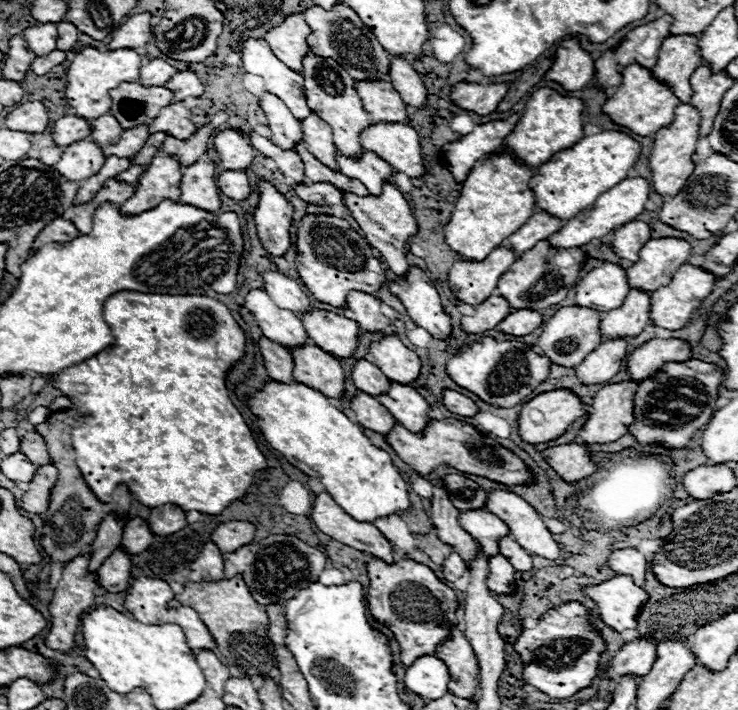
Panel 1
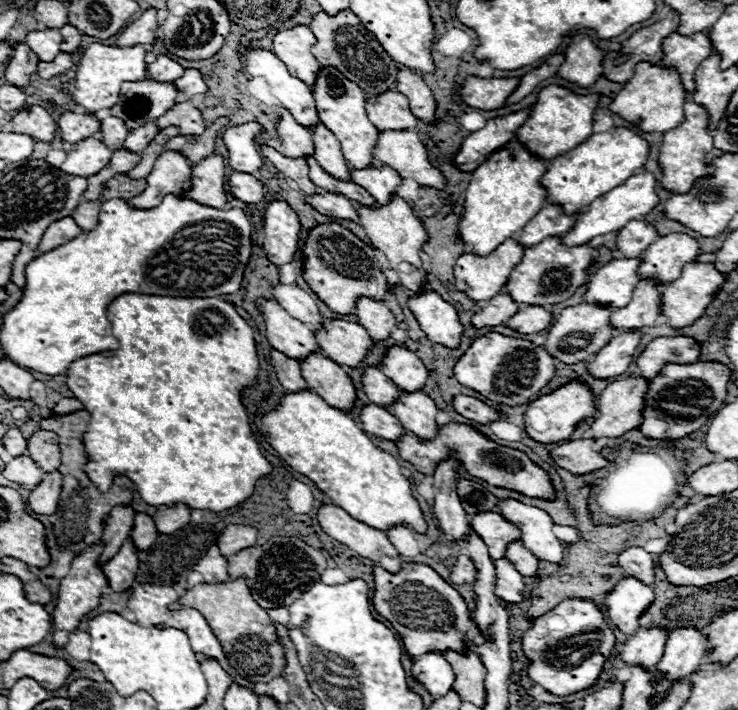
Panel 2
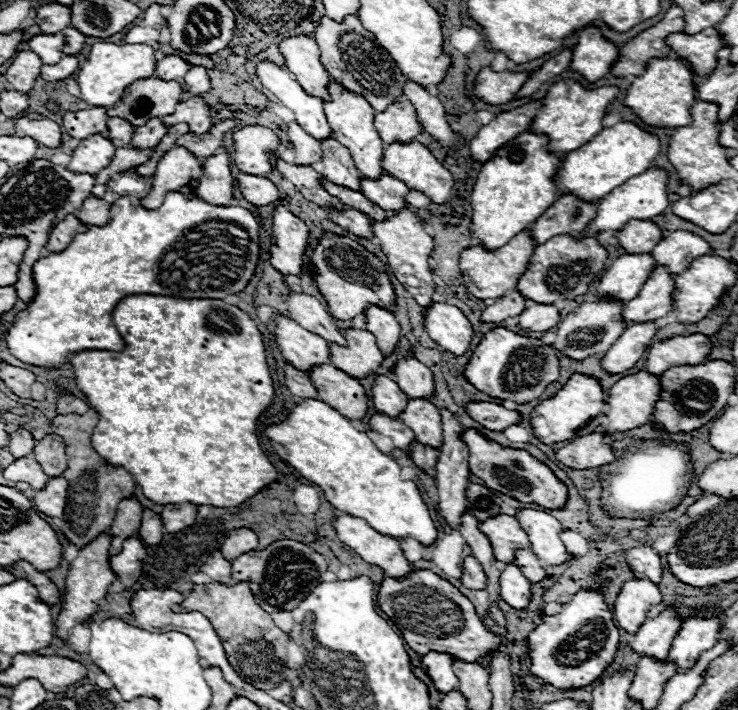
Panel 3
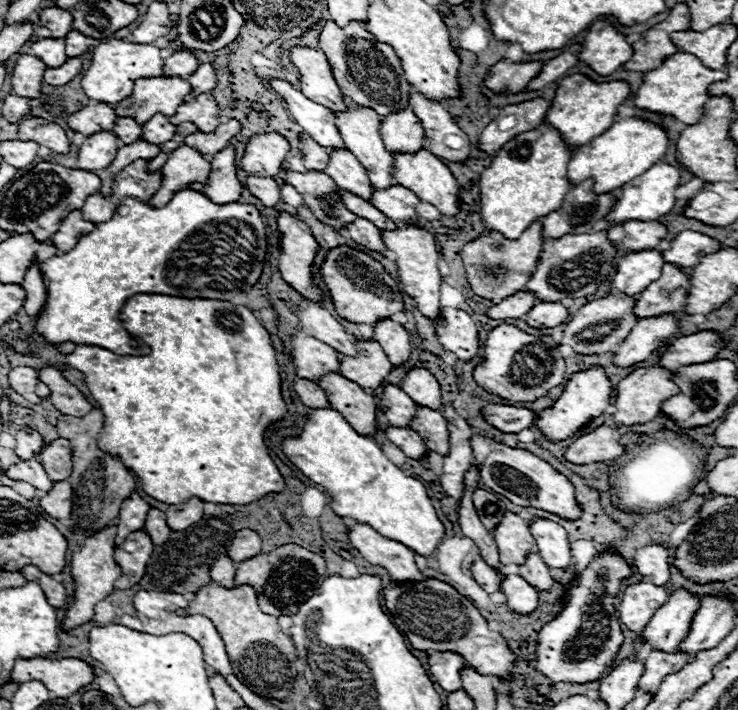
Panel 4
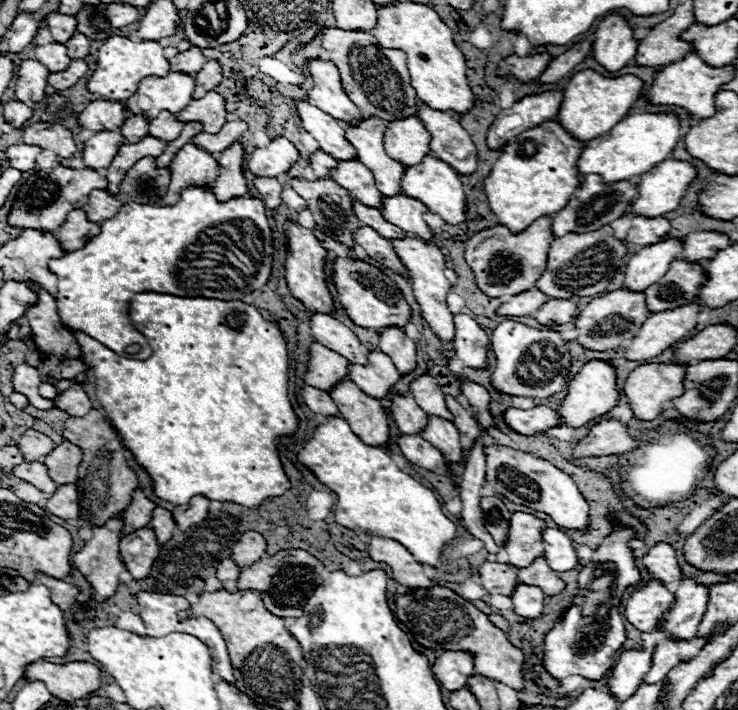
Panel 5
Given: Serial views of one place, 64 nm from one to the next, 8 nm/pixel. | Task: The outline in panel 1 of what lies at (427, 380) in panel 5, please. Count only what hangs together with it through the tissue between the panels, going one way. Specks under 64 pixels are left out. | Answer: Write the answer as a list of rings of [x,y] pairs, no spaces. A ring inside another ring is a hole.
[[[384,334],[370,344],[372,362],[394,382],[412,384],[420,372],[420,358],[404,346],[398,334]]]

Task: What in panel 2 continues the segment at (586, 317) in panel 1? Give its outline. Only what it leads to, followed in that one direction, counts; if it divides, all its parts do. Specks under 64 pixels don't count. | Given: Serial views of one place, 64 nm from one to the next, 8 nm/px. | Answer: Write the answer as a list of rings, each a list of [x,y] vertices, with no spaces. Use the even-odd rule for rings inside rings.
[[[592,304],[568,306],[556,316],[552,326],[548,328],[548,338],[542,344],[542,348],[546,348],[556,360],[564,364],[584,362],[612,338],[612,328],[608,324],[608,318],[610,318],[610,308],[604,306],[592,306]]]

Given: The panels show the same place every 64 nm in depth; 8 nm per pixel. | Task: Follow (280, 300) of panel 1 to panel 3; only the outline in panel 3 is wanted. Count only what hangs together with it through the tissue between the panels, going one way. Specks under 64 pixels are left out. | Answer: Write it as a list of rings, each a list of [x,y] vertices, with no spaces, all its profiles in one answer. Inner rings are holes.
[[[288,292],[284,296],[286,302],[286,310],[288,314],[302,324],[302,328],[322,336],[328,342],[336,342],[336,344],[344,344],[344,338],[338,330],[338,326],[334,324],[332,316],[326,312],[326,308],[310,294],[296,294],[296,292]]]

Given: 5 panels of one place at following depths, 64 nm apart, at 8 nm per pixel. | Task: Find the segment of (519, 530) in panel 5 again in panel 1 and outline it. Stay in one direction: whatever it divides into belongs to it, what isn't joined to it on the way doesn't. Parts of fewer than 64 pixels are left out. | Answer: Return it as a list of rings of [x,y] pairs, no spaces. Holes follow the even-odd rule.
[[[462,510],[458,518],[462,528],[466,528],[470,536],[474,536],[474,542],[486,556],[498,554],[498,540],[510,534],[508,526],[496,514],[486,510]]]

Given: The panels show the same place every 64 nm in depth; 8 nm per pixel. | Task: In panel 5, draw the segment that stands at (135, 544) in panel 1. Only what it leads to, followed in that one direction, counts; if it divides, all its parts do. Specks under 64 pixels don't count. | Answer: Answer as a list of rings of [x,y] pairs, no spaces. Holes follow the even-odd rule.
[[[154,508],[152,520],[150,520],[150,528],[154,530],[158,544],[164,544],[166,540],[172,538],[172,534],[174,534],[174,530],[176,530],[176,524],[174,524],[174,520],[172,520],[172,516],[170,516],[168,510],[164,510],[164,508]]]

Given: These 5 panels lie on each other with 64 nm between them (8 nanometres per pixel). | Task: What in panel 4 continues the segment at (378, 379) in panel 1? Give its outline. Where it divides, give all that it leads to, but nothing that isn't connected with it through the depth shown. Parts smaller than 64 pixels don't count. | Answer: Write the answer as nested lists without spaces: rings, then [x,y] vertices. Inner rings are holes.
[[[384,382],[384,386],[380,388],[376,400],[378,400],[380,412],[386,416],[386,420],[390,424],[400,424],[400,426],[408,428],[410,420],[414,418],[416,404],[404,390],[400,390],[394,384]]]

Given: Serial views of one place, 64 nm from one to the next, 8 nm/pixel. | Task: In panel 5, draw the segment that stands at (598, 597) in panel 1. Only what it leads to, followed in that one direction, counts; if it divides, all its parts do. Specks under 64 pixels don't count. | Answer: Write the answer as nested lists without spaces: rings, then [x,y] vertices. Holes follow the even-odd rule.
[[[650,580],[624,600],[624,618],[640,632],[654,632],[658,618],[670,608],[672,594],[664,584]]]

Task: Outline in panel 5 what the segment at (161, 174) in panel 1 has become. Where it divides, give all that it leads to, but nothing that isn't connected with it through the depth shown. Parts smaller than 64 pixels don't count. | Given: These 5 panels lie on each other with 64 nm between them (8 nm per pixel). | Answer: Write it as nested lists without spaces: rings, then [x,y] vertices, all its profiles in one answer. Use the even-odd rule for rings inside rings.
[[[186,144],[182,150],[178,150],[168,168],[170,184],[168,192],[162,196],[164,204],[174,204],[184,188],[212,184],[218,176],[218,162],[212,158],[212,154],[194,144]]]

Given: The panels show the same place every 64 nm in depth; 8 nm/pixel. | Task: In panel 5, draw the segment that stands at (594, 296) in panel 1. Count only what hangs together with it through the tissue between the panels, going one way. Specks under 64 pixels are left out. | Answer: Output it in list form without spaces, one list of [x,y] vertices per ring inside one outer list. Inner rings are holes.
[[[662,240],[654,246],[640,248],[626,260],[624,266],[624,288],[632,292],[642,292],[656,280],[660,280],[670,262],[682,252],[682,240]]]

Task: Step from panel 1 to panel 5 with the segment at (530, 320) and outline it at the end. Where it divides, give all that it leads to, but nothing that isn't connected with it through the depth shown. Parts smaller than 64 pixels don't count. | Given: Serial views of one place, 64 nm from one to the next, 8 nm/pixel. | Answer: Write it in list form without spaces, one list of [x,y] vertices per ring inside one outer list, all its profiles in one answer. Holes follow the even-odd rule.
[[[548,300],[546,304],[542,304],[542,308],[538,308],[538,312],[534,314],[536,322],[544,324],[544,326],[554,326],[554,324],[566,324],[572,322],[572,318],[576,316],[576,304],[570,300]]]

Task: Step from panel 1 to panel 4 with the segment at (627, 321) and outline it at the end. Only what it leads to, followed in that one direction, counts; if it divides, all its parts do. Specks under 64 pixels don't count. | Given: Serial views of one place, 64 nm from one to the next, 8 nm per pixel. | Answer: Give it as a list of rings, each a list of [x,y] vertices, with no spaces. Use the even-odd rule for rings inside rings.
[[[664,264],[662,276],[654,280],[652,284],[648,284],[644,292],[640,292],[634,304],[634,314],[642,320],[650,316],[678,312],[686,302],[686,288],[688,288],[686,274],[688,272],[690,270],[676,268],[674,264]]]

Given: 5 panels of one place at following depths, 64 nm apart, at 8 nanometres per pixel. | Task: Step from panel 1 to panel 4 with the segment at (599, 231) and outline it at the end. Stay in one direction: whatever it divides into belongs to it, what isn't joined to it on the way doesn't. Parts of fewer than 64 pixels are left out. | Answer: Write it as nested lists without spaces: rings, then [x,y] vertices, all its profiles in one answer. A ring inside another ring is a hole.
[[[660,162],[654,164],[654,168],[650,168],[648,172],[644,172],[642,176],[636,176],[634,180],[626,182],[620,190],[618,202],[614,206],[614,210],[604,218],[606,222],[626,222],[626,220],[656,220],[660,216],[664,216],[666,212],[670,212],[676,204],[676,188],[678,188],[678,180],[680,180],[682,170]]]

